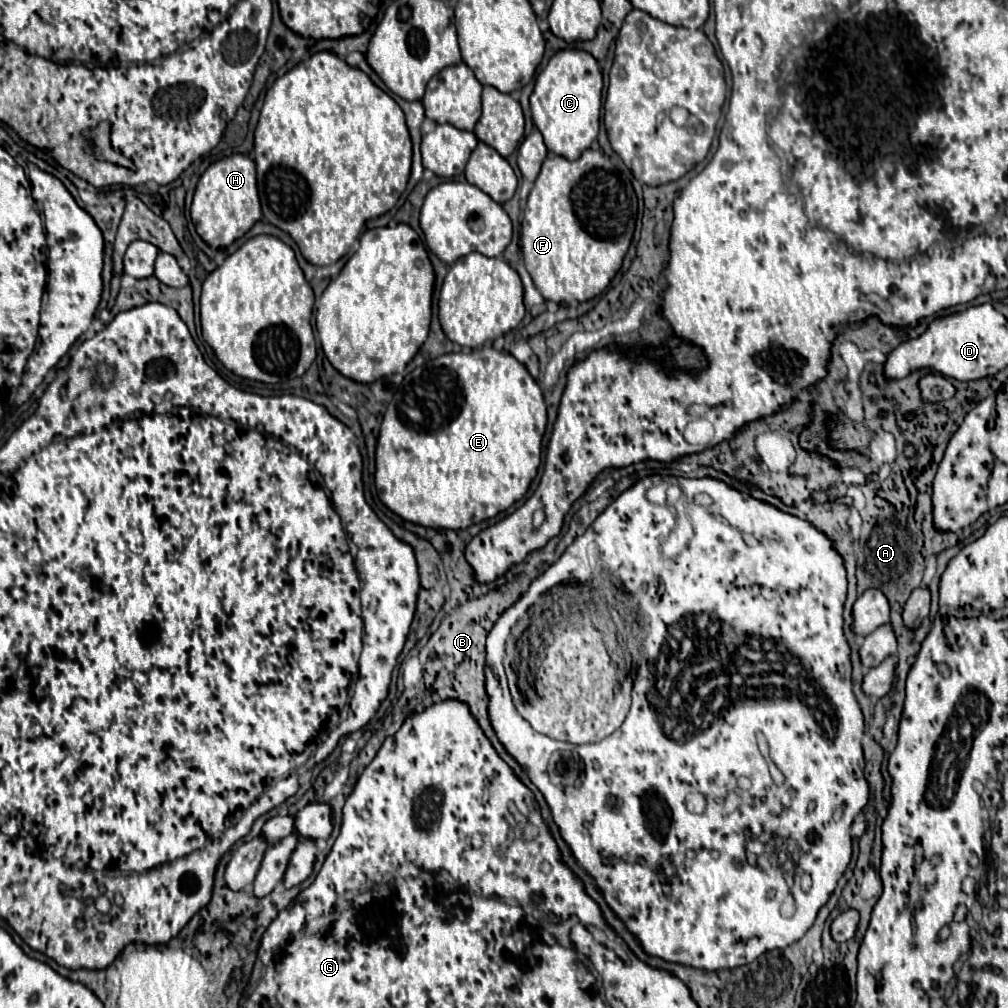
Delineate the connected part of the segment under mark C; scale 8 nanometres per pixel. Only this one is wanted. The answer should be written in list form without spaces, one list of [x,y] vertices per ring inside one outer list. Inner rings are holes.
[[[564,48],[548,60],[548,66],[536,78],[534,92],[530,96],[532,118],[536,128],[542,132],[548,150],[568,160],[576,160],[580,152],[590,148],[600,128],[602,88],[602,72],[590,52],[578,48]]]

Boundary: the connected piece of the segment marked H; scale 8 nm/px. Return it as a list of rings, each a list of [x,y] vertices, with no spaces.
[[[232,154],[210,164],[198,180],[190,218],[202,240],[214,248],[226,248],[234,240],[242,238],[262,218],[254,160],[246,154]]]

